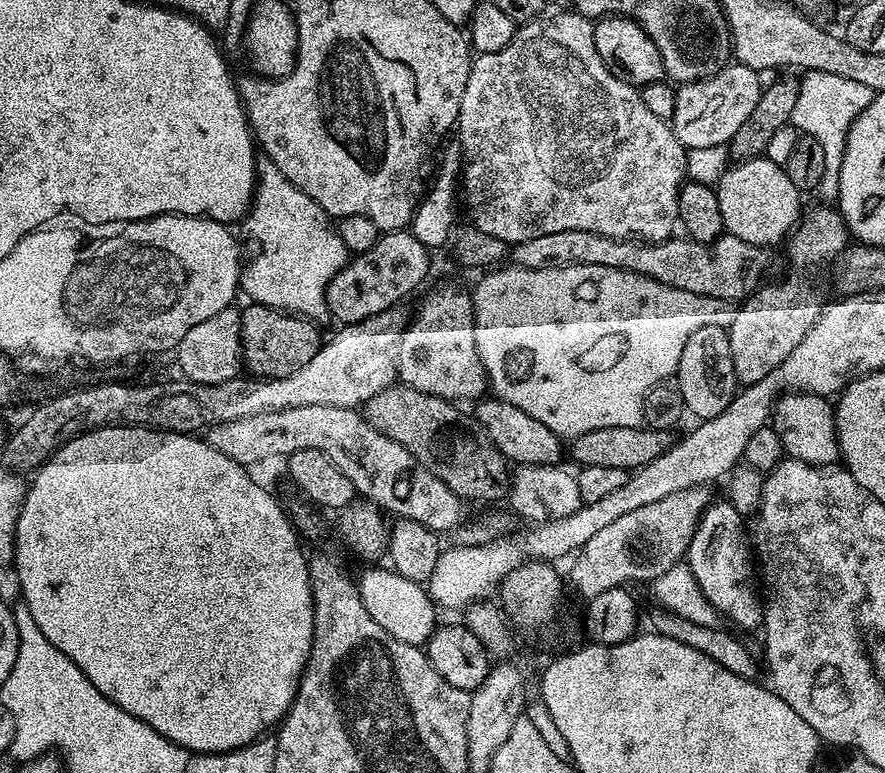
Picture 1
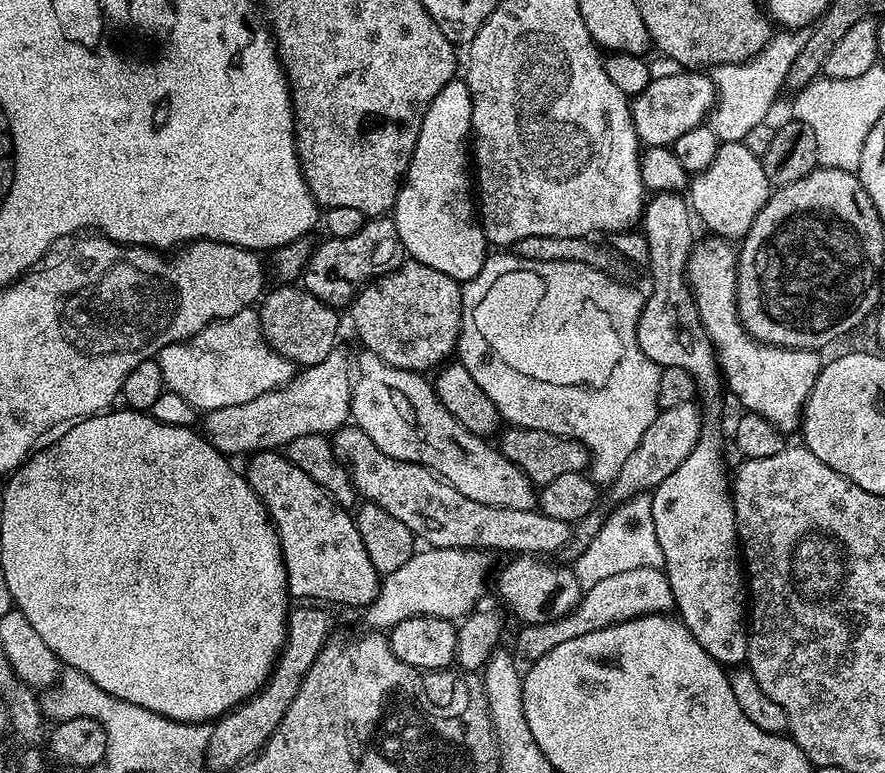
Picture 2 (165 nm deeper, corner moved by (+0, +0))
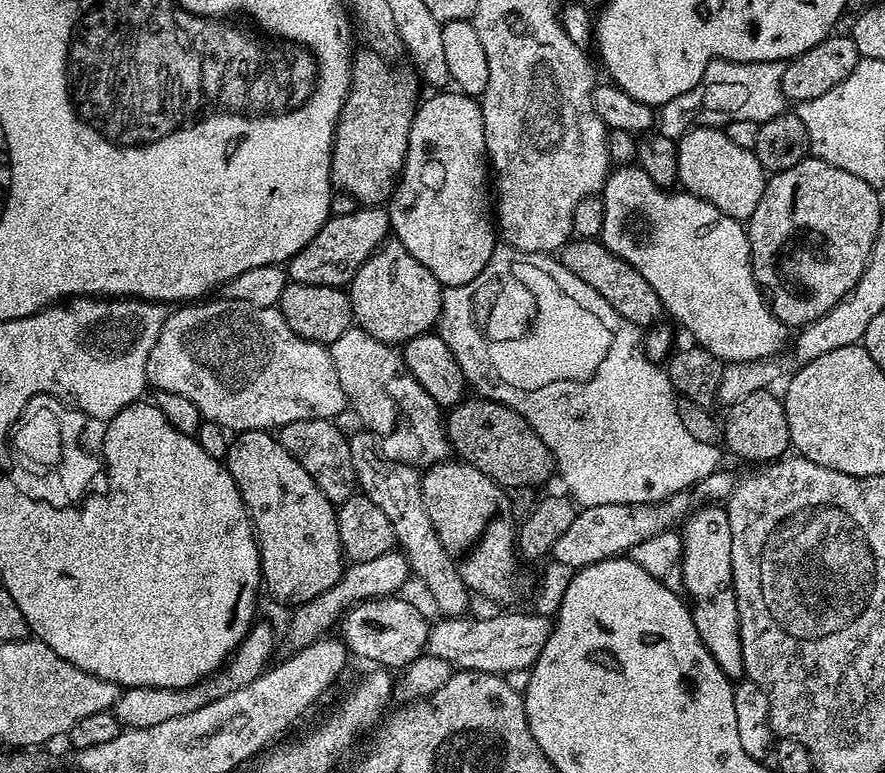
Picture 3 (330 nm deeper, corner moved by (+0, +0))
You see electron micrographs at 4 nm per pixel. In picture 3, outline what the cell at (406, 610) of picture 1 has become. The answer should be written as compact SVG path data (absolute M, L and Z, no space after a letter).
M271 431L239 433L228 445L226 463L228 472L242 494L242 502L248 508L248 516L252 519L256 544L260 548L260 574L266 592L268 588L269 594L280 604L299 606L330 590L330 586L340 581L346 567L336 525L337 505L331 504L326 494L318 490L314 478L310 478L310 474L298 466L293 456L286 454Z

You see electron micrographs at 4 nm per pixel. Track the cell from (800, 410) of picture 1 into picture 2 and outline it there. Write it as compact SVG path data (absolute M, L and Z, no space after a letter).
M711 234L695 245L692 257L688 260L686 273L687 283L692 289L692 297L696 299L698 314L702 318L702 326L714 346L720 361L723 383L736 395L744 412L753 412L766 422L774 422L778 430L785 434L799 429L804 414L804 403L810 398L810 390L814 390L814 382L822 367L821 353L811 348L779 348L773 344L759 344L750 333L744 330L744 324L736 315L736 261L738 252L729 241Z

